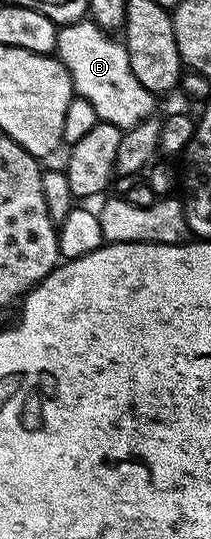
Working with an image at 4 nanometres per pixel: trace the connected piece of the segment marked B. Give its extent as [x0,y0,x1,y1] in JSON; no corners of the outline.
[55,18,157,129]

